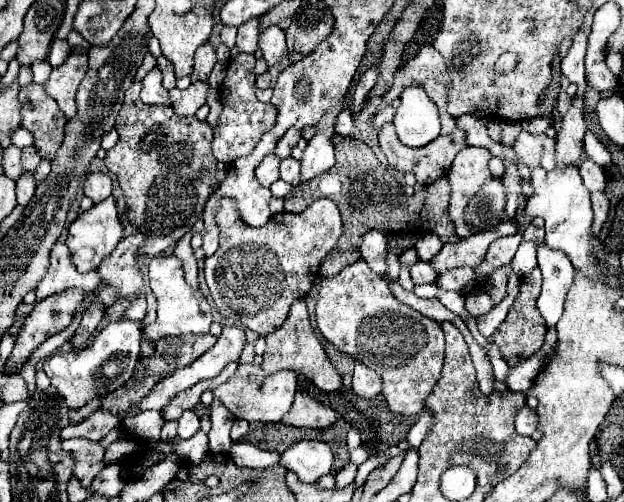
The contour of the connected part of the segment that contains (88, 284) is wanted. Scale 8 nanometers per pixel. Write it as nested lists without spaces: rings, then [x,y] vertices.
[[[58,241],[50,251],[50,267],[36,287],[36,297],[44,299],[50,297],[52,293],[60,293],[62,289],[70,287],[78,287],[90,293],[92,289],[96,289],[96,285],[100,285],[98,271],[78,273],[70,249],[66,247],[66,243]]]

